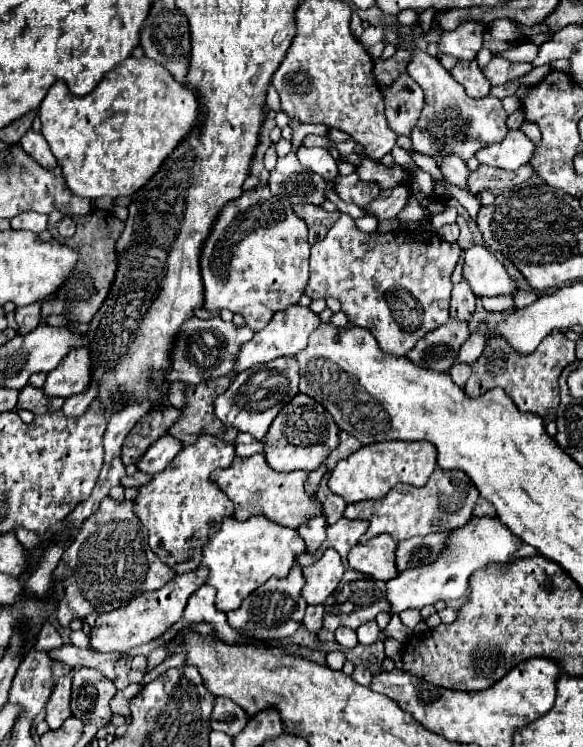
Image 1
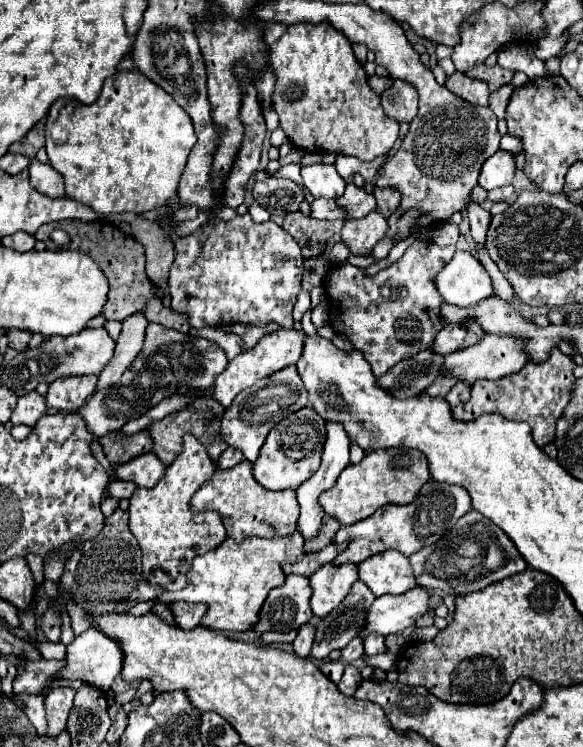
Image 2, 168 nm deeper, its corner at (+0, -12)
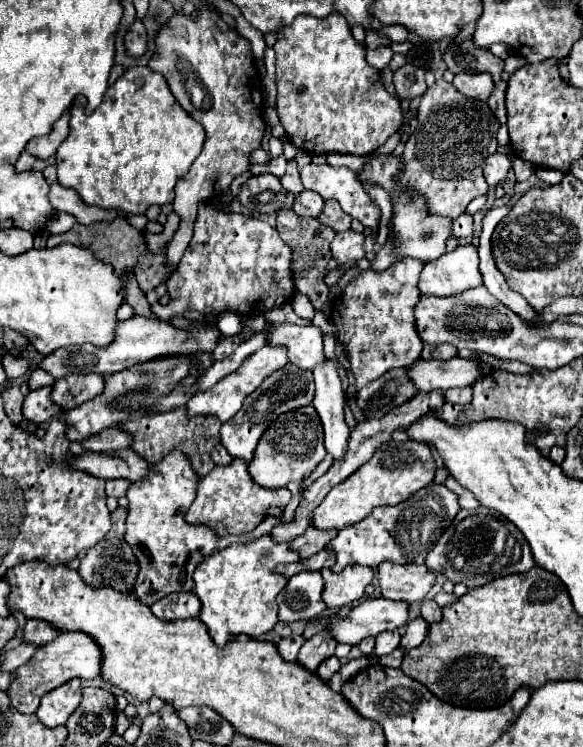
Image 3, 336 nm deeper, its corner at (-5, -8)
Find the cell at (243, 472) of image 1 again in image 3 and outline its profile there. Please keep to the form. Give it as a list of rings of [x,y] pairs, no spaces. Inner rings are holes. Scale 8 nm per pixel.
[[[235,458],[229,466],[215,466],[197,484],[197,498],[185,514],[189,524],[207,524],[215,534],[245,534],[263,522],[263,512],[267,506],[287,506],[291,492],[287,488],[261,488],[257,486],[249,472],[247,462]]]

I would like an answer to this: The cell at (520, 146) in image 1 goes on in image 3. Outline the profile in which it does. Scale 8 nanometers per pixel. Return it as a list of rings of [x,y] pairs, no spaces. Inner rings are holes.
[[[491,154],[487,160],[485,160],[485,166],[483,166],[483,176],[485,176],[485,182],[489,186],[495,186],[499,182],[503,182],[507,178],[507,172],[511,168],[511,162],[509,162],[509,156],[507,154]]]

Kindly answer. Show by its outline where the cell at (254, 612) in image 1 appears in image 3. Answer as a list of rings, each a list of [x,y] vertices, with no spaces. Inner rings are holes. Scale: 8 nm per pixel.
[[[299,572],[287,580],[287,586],[277,596],[279,620],[297,622],[313,620],[323,616],[327,610],[323,598],[323,576],[321,572]]]

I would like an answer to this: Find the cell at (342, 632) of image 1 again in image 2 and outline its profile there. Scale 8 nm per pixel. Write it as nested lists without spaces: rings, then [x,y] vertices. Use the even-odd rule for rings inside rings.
[[[354,638],[346,648],[342,648],[342,660],[346,664],[358,660],[364,654],[364,646],[362,646],[362,638]]]

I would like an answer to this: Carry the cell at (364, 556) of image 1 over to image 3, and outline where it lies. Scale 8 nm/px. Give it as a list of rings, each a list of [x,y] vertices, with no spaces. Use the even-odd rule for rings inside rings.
[[[387,564],[379,566],[379,588],[381,594],[389,600],[403,600],[403,602],[419,602],[425,594],[433,588],[435,574],[423,564]]]

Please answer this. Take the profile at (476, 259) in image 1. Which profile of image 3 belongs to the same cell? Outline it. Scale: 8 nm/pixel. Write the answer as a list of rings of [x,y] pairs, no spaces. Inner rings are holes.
[[[457,246],[451,252],[445,252],[441,258],[427,262],[419,276],[419,292],[433,296],[453,296],[467,288],[481,286],[479,276],[479,256],[477,248]]]

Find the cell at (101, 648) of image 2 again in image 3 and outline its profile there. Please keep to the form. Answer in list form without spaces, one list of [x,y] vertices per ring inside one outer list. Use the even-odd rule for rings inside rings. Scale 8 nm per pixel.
[[[61,632],[55,640],[39,646],[37,652],[33,654],[33,658],[25,666],[19,666],[13,672],[15,680],[11,682],[11,686],[7,690],[11,704],[23,714],[33,714],[39,706],[41,696],[59,688],[61,684],[69,682],[71,678],[97,678],[99,660],[101,660],[99,646],[95,644],[95,640],[91,640],[91,636],[87,636],[83,632]]]

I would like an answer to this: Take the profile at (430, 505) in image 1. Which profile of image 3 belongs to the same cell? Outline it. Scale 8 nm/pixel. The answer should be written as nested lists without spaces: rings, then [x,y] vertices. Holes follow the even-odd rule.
[[[429,484],[397,506],[375,508],[361,522],[337,532],[329,544],[329,550],[333,550],[337,556],[331,570],[341,572],[347,564],[365,564],[371,568],[377,568],[381,562],[423,564],[431,544],[439,540],[459,510],[457,494],[441,484]]]

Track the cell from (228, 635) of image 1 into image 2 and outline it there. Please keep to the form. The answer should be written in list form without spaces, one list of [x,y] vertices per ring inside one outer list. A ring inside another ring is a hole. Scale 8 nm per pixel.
[[[174,602],[172,612],[176,616],[176,624],[182,630],[192,630],[200,626],[202,614],[206,614],[208,606],[206,604],[188,604],[188,602]]]

